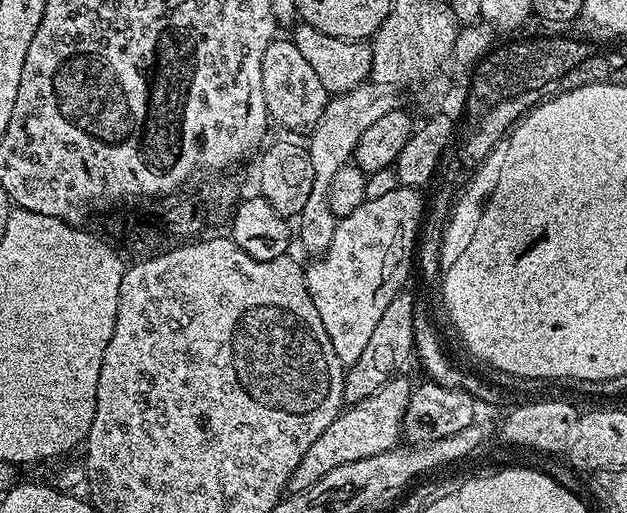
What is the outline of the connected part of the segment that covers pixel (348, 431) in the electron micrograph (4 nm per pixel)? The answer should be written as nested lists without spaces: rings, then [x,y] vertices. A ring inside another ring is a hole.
[[[396,376],[365,401],[344,409],[339,417],[313,440],[309,452],[301,460],[301,464],[295,469],[289,486],[292,491],[303,491],[311,485],[317,484],[327,472],[338,468],[351,461],[361,460],[362,457],[377,456],[378,453],[389,452],[400,445],[403,434],[403,417],[407,411],[407,405],[411,399],[413,382],[403,376]]]

